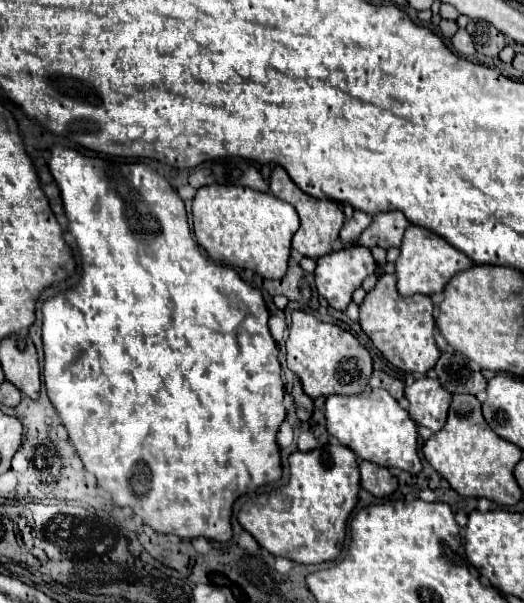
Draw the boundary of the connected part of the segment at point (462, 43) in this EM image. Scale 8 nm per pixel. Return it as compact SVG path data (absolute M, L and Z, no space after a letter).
M458 29L458 33L450 41L452 41L452 47L456 49L458 55L468 57L468 59L474 55L474 43L472 43L470 35L466 33L466 29Z

